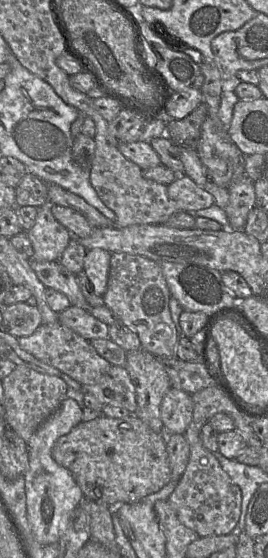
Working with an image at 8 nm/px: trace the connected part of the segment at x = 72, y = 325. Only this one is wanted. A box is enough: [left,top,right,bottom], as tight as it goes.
[59,306,109,340]

